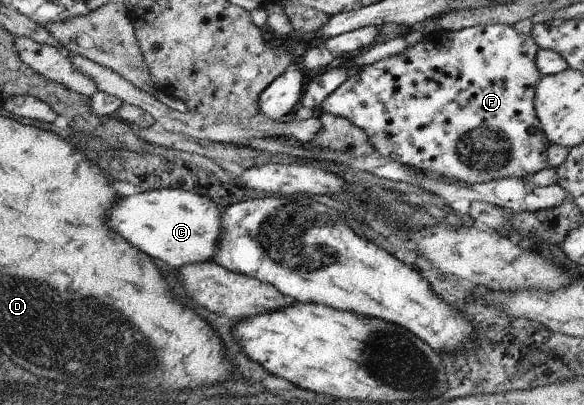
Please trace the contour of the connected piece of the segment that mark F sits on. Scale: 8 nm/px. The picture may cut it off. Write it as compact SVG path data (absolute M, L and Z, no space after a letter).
M479 24L454 32L433 31L431 34L425 35L422 41L413 46L407 46L405 51L363 66L358 72L355 72L355 75L349 76L330 93L322 101L320 107L323 113L327 112L345 118L348 122L362 129L367 134L369 143L371 147L374 147L377 156L392 159L400 163L401 166L411 168L425 176L435 179L440 177L452 179L463 182L464 185L487 183L501 178L524 179L549 167L546 153L551 143L541 129L534 106L535 88L542 77L535 63L535 56L538 51L539 47L531 35L520 34L515 31L514 26L506 26L505 24L487 24L486 26Z

